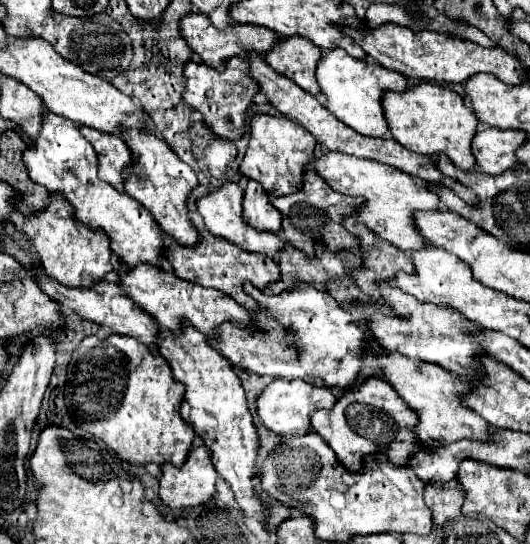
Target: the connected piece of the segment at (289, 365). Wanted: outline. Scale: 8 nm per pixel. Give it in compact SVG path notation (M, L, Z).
M247 284L245 290L261 308L253 318L263 326L263 332L221 324L213 344L231 364L239 364L253 374L267 374L283 380L301 378L305 382L325 382L325 386L341 388L357 382L361 356L369 352L369 336L331 294L309 284L299 284L279 296L255 290L251 284Z

